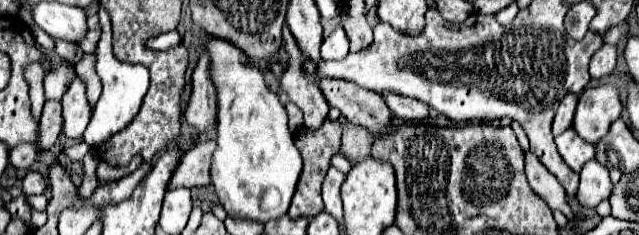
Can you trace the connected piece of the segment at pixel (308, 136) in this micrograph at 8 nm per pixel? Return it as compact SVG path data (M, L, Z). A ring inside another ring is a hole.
M326 118L324 124L316 130L312 128L300 128L296 134L294 134L294 144L296 148L300 150L302 154L302 160L304 160L304 168L302 168L302 176L298 180L298 186L296 186L296 192L292 196L292 204L290 204L290 210L288 210L288 216L290 218L300 218L300 216L316 216L318 212L322 212L322 196L320 196L320 186L322 186L322 180L326 176L326 170L330 166L330 158L334 154L340 152L340 136L342 136L342 124L340 120L330 120Z

